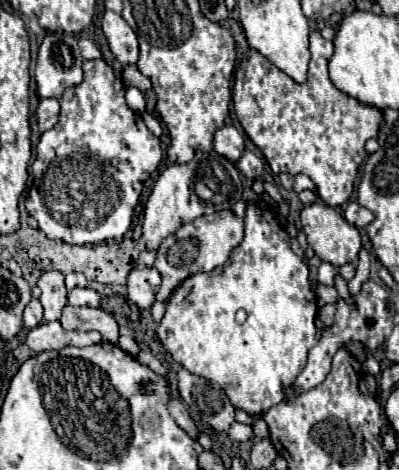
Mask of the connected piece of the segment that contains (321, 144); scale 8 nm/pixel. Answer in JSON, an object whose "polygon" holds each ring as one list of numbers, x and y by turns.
{"polygon":[[313,30,309,35,309,49,311,58,309,62,309,78,305,84,295,84,287,74,283,74,277,66,273,66,265,56,261,56,257,50,249,50,245,54,245,60,241,62,235,84,233,84,233,102,235,102,235,114,247,132,247,136,253,140,253,144,263,152,265,160,269,162,271,170,275,174,287,172,287,174,307,174,321,196,321,200,327,206,341,206,349,200,353,194,353,184,359,172,361,162,367,158,365,142,369,138,377,138,379,126,383,122,383,114,379,108,361,104,359,100,351,98,349,94,337,90,327,74,327,62,333,54,333,42,325,40,319,30]]}

